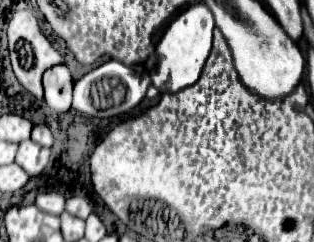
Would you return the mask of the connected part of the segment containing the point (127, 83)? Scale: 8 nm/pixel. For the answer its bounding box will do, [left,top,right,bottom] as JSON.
[73,60,151,118]

